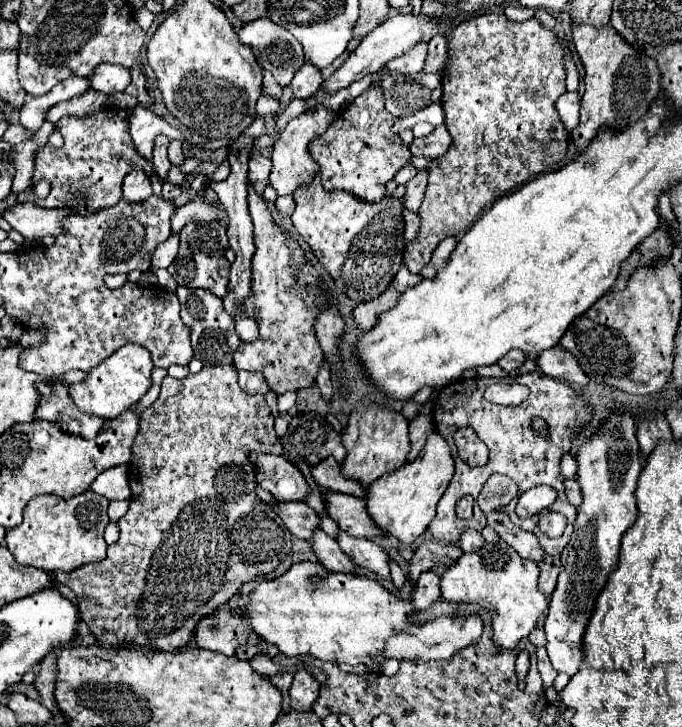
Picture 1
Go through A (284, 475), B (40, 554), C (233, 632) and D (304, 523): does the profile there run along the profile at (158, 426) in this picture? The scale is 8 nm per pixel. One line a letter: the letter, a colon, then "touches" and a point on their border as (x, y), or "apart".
A: touches (253, 465)
B: touches (84, 564)
C: touches (206, 616)
D: touches (280, 520)

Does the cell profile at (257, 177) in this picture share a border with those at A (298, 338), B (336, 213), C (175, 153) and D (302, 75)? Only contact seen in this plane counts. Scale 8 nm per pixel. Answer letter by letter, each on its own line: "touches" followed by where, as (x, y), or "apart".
A: touches (254, 192)
B: apart
C: apart
D: apart

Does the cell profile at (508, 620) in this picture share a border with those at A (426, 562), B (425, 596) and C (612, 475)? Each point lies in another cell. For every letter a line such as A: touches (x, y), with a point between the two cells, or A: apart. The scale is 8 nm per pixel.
A: touches (456, 562)
B: touches (439, 587)
C: touches (548, 606)

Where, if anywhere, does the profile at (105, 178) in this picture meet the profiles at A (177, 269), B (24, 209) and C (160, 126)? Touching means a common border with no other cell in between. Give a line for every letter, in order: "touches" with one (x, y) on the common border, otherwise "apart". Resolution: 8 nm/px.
A: apart
B: touches (46, 207)
C: touches (132, 138)

